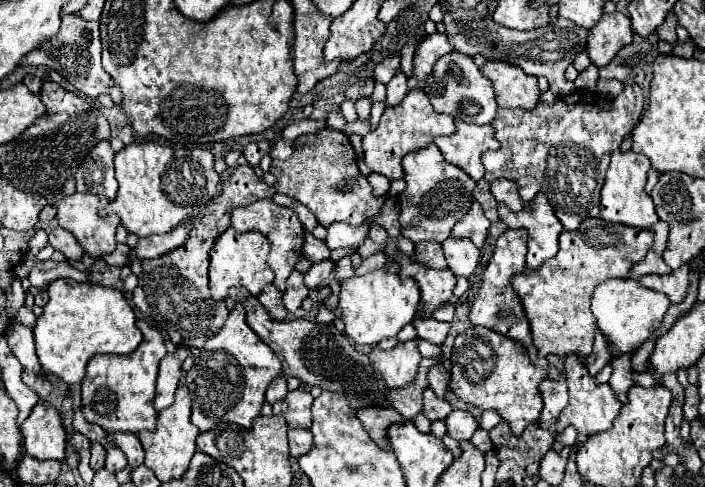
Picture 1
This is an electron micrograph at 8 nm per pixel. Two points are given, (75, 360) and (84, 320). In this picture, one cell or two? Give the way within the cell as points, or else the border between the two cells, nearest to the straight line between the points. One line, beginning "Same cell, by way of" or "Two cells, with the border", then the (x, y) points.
Same cell, by way of (82, 337)

